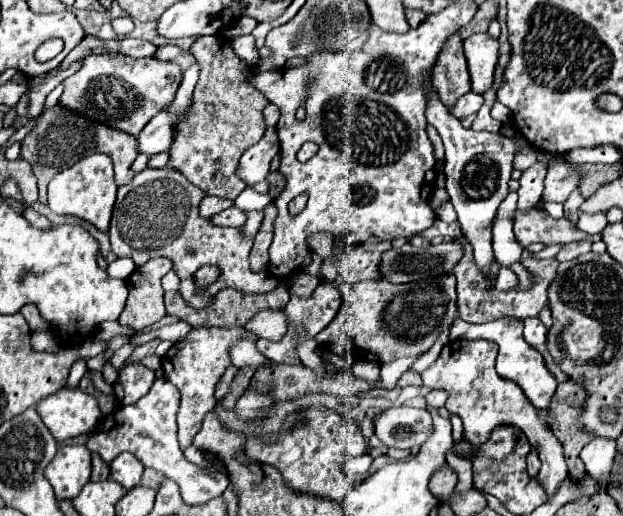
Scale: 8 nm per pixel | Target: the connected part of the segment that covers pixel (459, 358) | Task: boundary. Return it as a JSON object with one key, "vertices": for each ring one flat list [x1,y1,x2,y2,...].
{"vertices":[[492,340,448,342,442,348,440,358,428,370,422,372,422,382,428,388,442,388,448,392,446,408,448,408,448,412,454,412,462,418,464,436,472,444,484,442,496,424,518,426,530,440,532,448,536,448,540,454,542,468,540,468,536,480,542,484,542,488,546,492,546,500,552,500,568,476,562,444,552,434,552,430,548,430,546,426,542,426,542,422,538,422,536,410,532,404,528,404,522,388,518,388,512,380,506,380,496,372,496,368,494,368,496,356,498,356,498,344]]}

